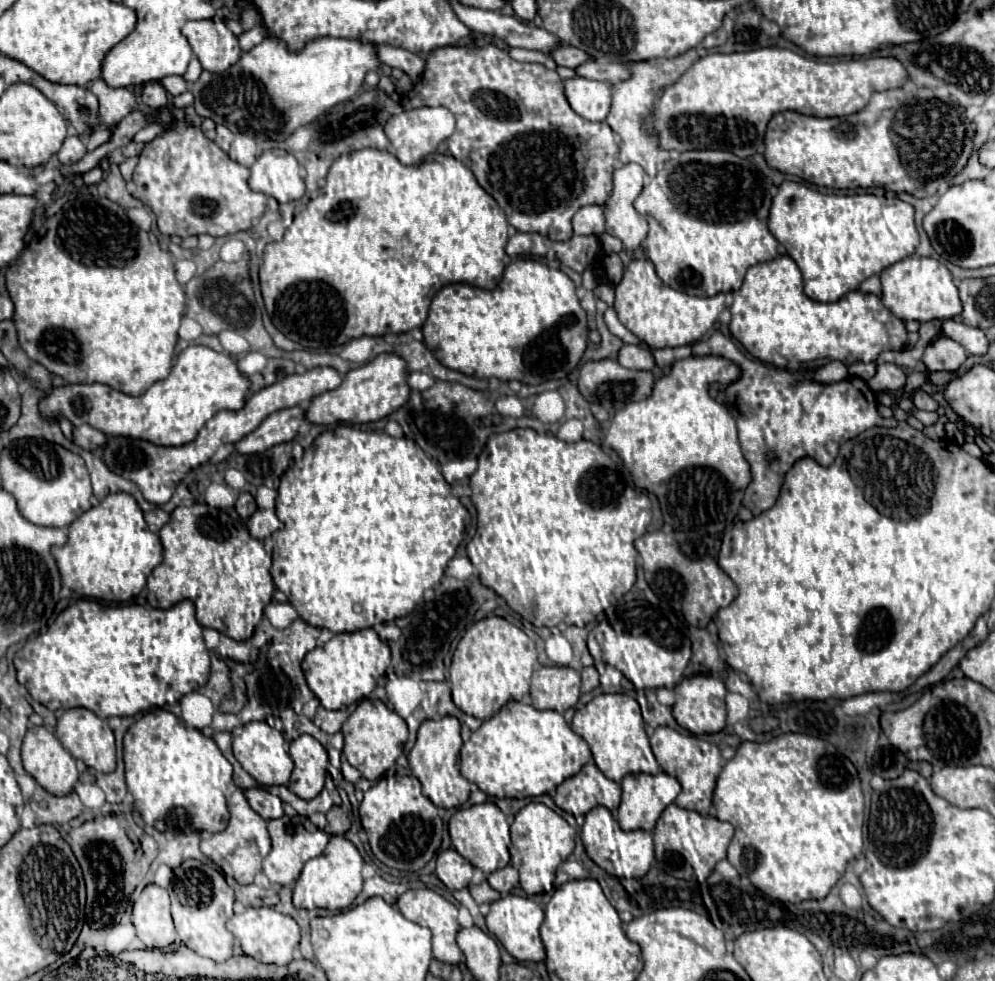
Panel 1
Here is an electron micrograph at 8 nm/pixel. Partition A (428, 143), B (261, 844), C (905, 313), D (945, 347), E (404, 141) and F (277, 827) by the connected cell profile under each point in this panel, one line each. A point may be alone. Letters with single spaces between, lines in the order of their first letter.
A E
B
C
D
F

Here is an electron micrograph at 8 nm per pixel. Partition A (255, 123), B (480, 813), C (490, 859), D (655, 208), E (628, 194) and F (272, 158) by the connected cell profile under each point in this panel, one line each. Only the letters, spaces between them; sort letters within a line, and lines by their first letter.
A
B C
D
E
F

